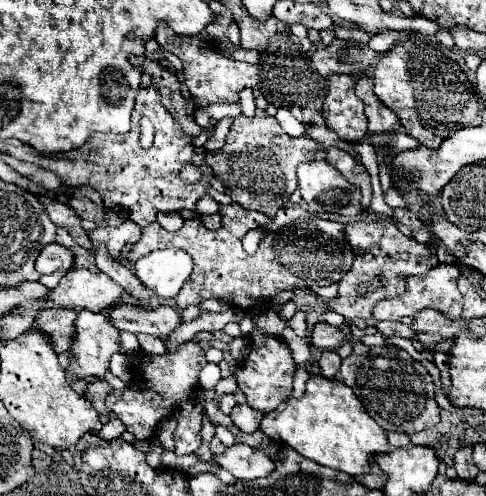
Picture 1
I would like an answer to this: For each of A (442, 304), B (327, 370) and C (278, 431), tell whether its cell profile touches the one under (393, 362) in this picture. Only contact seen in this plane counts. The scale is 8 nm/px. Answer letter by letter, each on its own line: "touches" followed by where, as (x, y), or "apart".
A: apart
B: touches (338, 369)
C: touches (361, 403)

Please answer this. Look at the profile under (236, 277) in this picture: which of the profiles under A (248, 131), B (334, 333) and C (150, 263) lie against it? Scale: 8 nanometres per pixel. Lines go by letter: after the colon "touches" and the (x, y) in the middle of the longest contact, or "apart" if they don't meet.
A: touches (275, 212)
B: apart
C: touches (173, 247)

